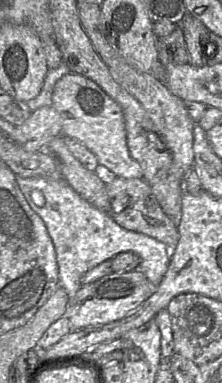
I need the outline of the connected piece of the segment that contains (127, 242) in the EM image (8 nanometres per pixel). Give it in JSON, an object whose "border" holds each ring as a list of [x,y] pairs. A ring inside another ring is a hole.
{"border":[[[16,176],[16,181],[32,210],[45,224],[55,249],[59,286],[65,290],[69,298],[80,289],[81,279],[87,271],[125,252],[136,254],[140,263],[135,270],[141,271],[154,286],[159,285],[170,262],[171,250],[165,244],[143,233],[121,227],[107,213],[88,203],[64,180]],[[34,190],[43,194],[43,206],[33,203],[31,192]]]}

